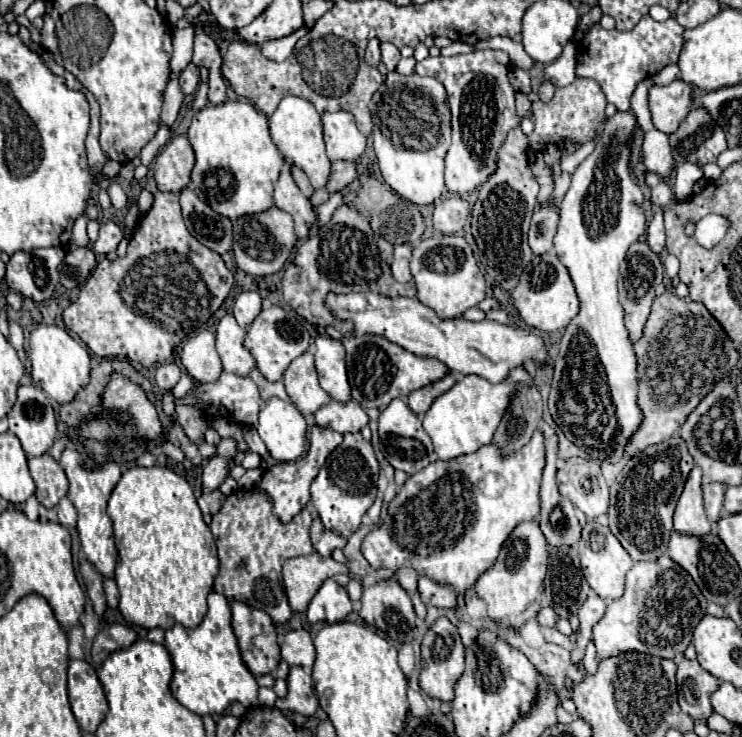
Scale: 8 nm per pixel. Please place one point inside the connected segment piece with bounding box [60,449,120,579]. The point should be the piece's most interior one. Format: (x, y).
(90, 489)

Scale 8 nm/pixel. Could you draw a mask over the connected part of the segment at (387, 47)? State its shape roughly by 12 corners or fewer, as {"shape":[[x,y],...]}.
{"shape":[[382,43],[382,61],[394,71],[400,51],[392,43]]}

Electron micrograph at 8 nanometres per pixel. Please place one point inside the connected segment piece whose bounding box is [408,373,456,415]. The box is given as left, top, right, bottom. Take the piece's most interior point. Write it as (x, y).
(419, 401)

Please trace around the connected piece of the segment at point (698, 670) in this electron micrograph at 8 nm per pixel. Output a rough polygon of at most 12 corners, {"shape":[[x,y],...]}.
{"shape":[[678,657],[678,703],[692,719],[712,713],[720,681]]}

